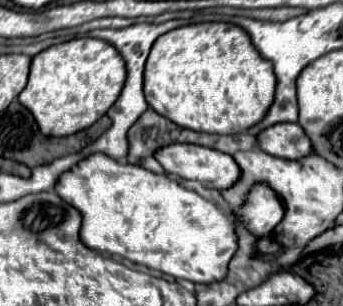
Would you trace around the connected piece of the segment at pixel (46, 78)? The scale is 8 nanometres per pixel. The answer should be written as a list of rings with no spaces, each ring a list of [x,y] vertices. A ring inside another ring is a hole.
[[[74,38],[50,46],[32,58],[30,80],[28,86],[22,90],[22,94],[18,96],[18,100],[34,114],[38,128],[44,136],[70,136],[76,134],[78,130],[92,126],[100,116],[104,116],[120,96],[124,82],[126,82],[126,64],[112,44],[98,38]]]

